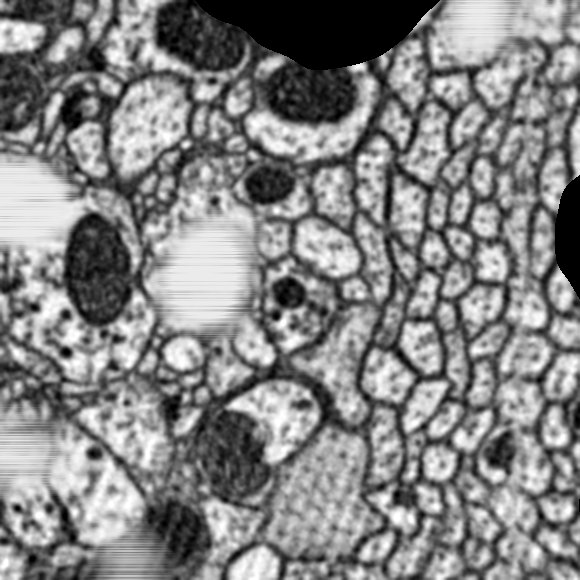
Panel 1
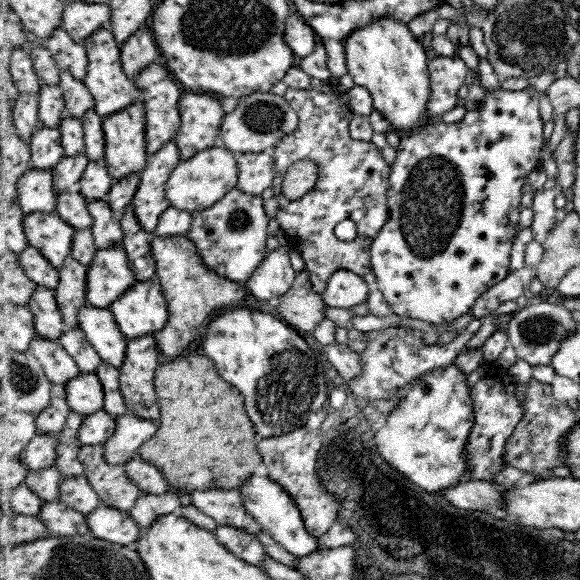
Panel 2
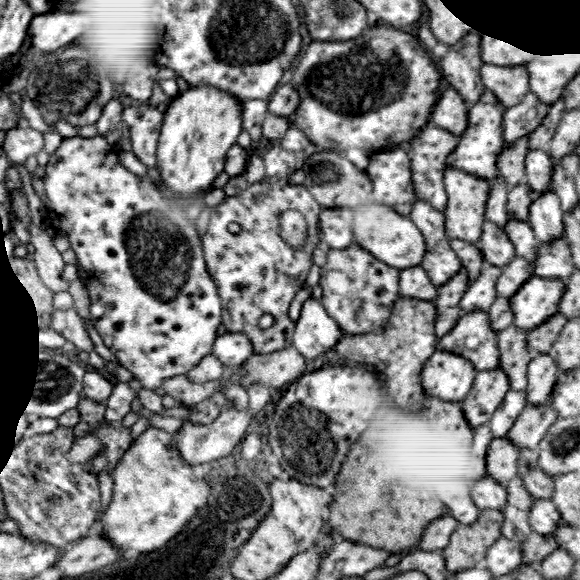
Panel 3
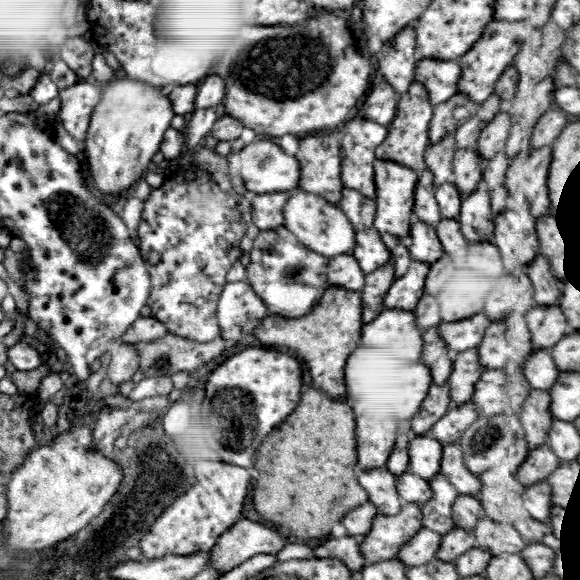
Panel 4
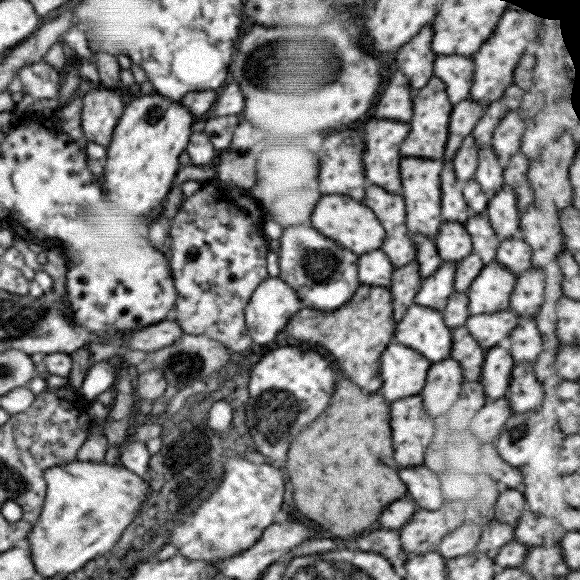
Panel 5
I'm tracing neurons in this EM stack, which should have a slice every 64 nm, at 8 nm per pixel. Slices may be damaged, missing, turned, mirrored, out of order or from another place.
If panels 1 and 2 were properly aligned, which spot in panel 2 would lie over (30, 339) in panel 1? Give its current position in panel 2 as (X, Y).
(495, 278)

